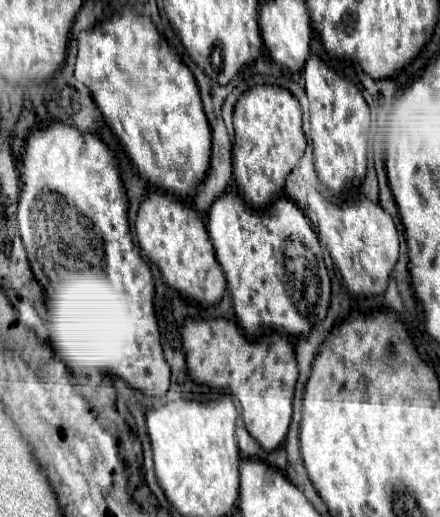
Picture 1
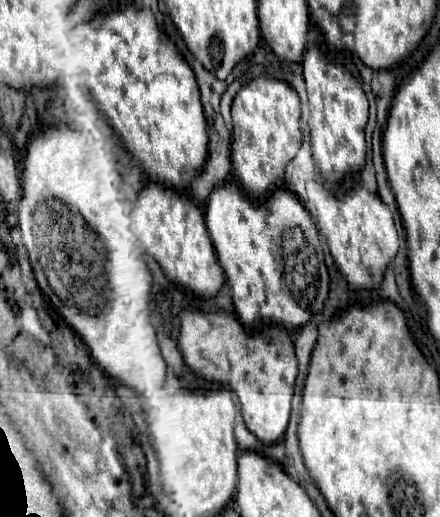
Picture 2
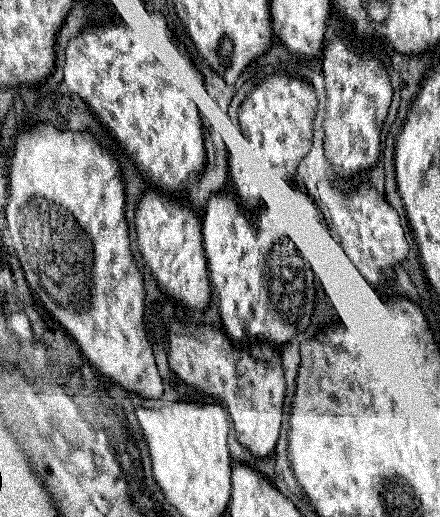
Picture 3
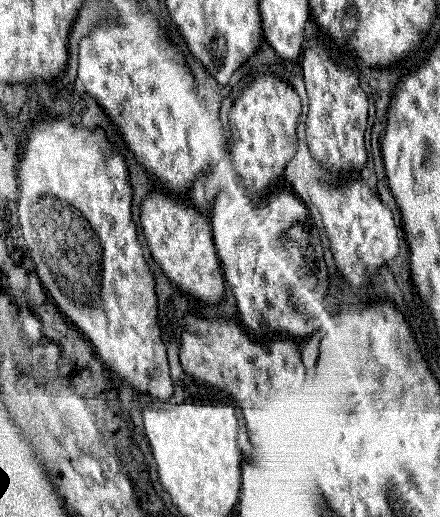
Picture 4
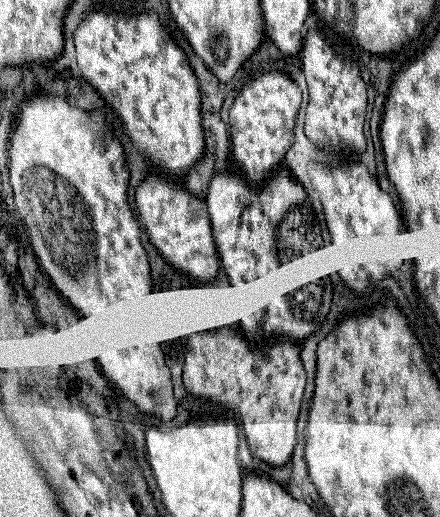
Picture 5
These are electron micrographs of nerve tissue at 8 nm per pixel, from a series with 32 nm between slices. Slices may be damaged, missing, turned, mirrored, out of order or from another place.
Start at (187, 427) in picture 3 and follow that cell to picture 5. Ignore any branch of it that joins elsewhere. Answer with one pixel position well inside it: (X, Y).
(198, 466)

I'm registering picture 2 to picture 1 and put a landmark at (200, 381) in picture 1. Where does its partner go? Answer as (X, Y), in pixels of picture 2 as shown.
(198, 374)

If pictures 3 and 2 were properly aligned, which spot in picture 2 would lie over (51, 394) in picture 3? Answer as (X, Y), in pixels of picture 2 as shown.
(61, 396)

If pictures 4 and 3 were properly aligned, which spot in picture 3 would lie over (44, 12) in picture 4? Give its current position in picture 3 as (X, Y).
(30, 15)

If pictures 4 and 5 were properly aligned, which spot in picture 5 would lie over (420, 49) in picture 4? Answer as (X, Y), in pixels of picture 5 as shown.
(419, 39)

